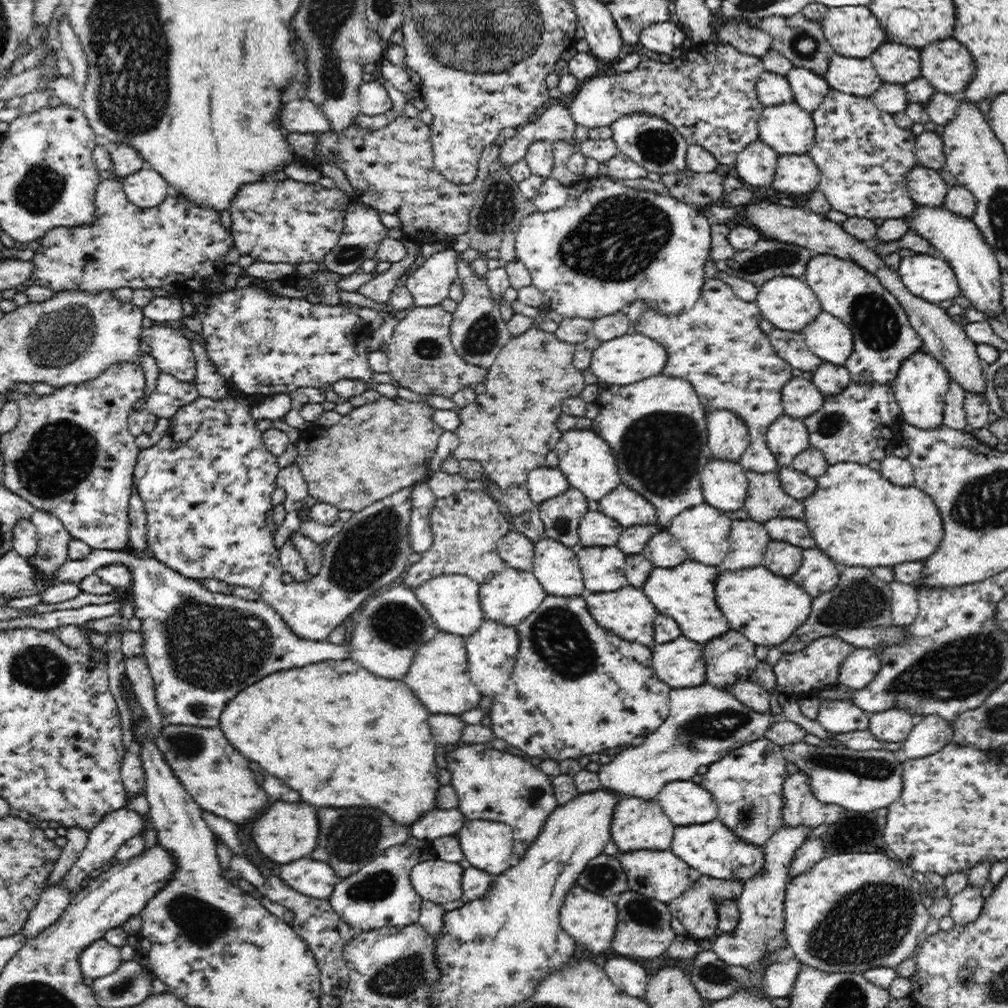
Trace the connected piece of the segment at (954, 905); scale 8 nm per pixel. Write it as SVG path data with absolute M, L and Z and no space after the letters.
M970 885L950 899L949 915L956 926L966 926L974 922L980 916L985 903L981 890Z

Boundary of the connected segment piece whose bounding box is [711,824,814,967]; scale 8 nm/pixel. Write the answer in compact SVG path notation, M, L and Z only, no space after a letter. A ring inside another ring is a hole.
M782 826L768 839L764 851L764 866L760 873L745 881L743 891L737 900L740 913L736 934L723 933L722 936L711 939L711 950L720 960L734 966L748 967L756 964L766 954L768 942L783 931L785 890L789 883L789 874L792 873L791 864L795 852L810 838L814 826Z

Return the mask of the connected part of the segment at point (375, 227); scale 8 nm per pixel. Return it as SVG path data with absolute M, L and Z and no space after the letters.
M357 200L353 201L352 205L348 206L339 242L336 248L321 260L322 266L336 274L352 274L352 272L356 272L357 268L361 267L363 260L376 258L378 246L389 236L389 229L380 219L380 212L372 206Z

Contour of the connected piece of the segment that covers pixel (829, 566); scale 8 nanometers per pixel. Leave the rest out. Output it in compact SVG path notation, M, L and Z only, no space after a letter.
M804 550L804 560L790 579L812 600L832 590L839 581L836 564L820 550Z

